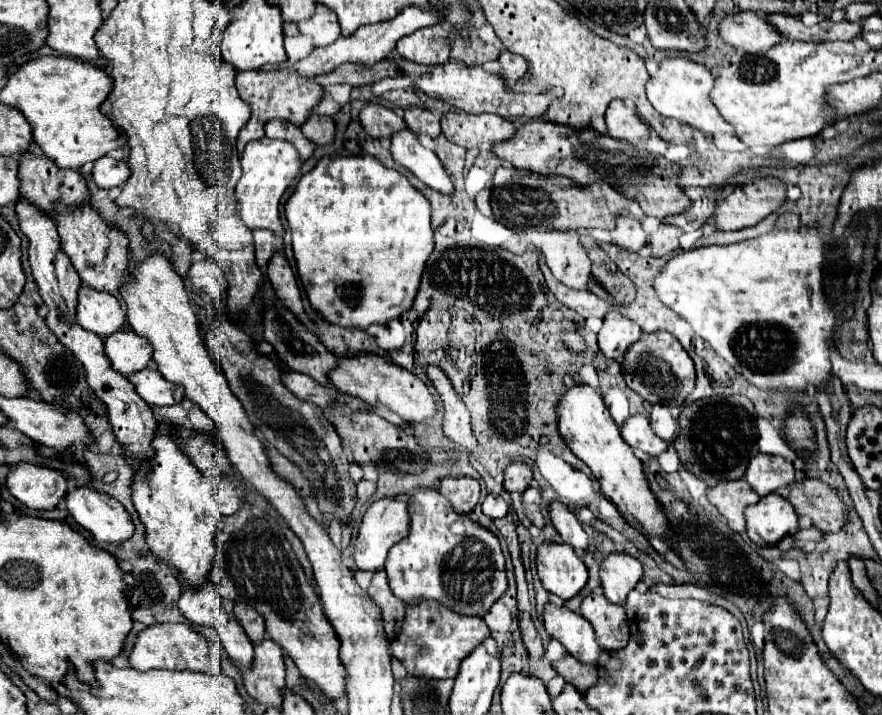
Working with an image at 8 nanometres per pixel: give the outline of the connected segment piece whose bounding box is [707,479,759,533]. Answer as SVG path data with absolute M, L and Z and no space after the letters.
M743 479L721 481L721 485L715 485L707 491L707 497L727 519L729 529L735 533L745 531L745 507L759 501L759 495L753 493L753 489L749 489Z

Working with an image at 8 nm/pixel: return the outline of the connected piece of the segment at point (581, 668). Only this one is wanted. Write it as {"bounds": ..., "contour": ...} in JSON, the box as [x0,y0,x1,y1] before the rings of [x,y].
{"bounds":[553,655,599,693],"contour":[[[567,655],[565,659],[553,663],[553,667],[557,669],[557,673],[571,685],[577,687],[577,691],[585,693],[589,687],[593,687],[597,683],[599,677],[599,669],[595,665],[585,665],[581,661],[577,661],[575,657]]]}

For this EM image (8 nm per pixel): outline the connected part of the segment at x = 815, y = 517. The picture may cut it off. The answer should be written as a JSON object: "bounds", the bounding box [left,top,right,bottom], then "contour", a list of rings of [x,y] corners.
{"bounds":[787,477,847,533],"contour":[[[805,477],[805,483],[793,483],[787,499],[793,503],[799,517],[809,517],[813,527],[821,533],[841,529],[847,519],[847,511],[839,495],[823,481]]]}

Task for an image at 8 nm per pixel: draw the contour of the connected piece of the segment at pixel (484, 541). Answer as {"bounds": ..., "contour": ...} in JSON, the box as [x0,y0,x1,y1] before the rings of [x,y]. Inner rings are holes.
{"bounds":[385,489,507,617],"contour":[[[419,489],[409,499],[409,517],[409,535],[389,549],[389,557],[385,563],[393,593],[403,603],[435,599],[457,613],[483,617],[489,607],[507,591],[505,557],[491,557],[501,555],[499,539],[479,523],[471,521],[467,515],[455,513],[449,501],[445,501],[441,493],[431,489]],[[457,545],[463,545],[461,561],[449,561]]]}

